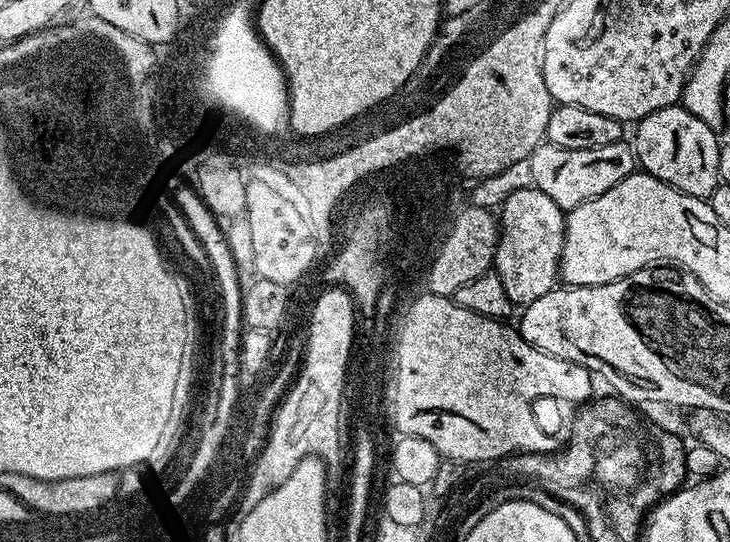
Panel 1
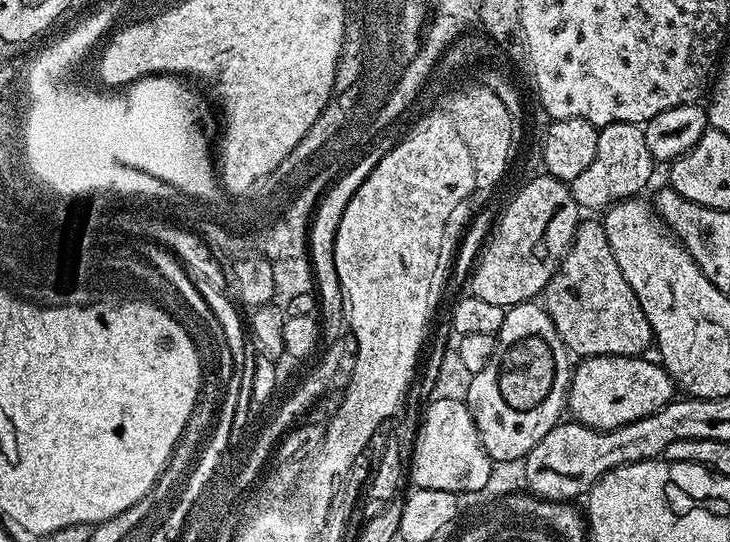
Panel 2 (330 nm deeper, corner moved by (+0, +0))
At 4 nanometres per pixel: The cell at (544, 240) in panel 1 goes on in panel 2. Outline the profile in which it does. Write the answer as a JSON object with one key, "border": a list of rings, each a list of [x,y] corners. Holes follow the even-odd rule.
{"border":[[[581,219],[570,250],[544,287],[542,305],[573,357],[644,356],[647,348],[653,347],[650,322],[634,290],[630,290],[630,282],[618,270],[614,250],[606,242],[606,230],[599,219]]]}

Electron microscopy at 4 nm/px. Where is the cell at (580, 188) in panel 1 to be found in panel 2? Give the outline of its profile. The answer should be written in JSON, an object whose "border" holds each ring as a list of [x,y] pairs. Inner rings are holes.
{"border":[[[607,124],[598,134],[598,151],[594,153],[594,162],[570,181],[572,197],[581,210],[600,208],[607,210],[619,200],[636,198],[652,180],[654,161],[650,146],[646,146],[646,134],[638,124]]]}

